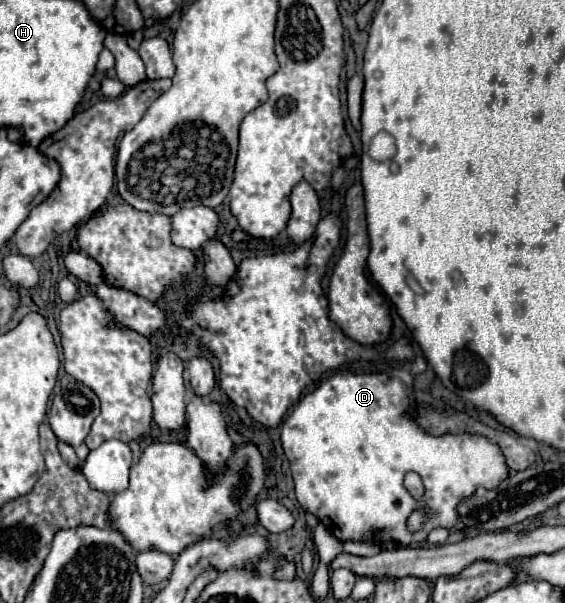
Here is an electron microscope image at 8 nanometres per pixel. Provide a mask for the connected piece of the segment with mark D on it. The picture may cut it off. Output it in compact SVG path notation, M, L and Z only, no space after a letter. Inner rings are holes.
M418 355L412 363L406 367L389 367L384 371L362 373L340 371L340 373L336 373L336 375L324 379L316 391L304 395L304 397L298 401L298 405L294 407L292 415L286 417L286 421L284 421L284 425L282 425L282 447L284 447L284 453L286 453L286 457L288 457L288 461L290 461L290 467L292 467L292 477L294 477L294 483L296 483L296 499L298 499L300 507L302 507L304 511L312 513L314 517L318 517L318 519L326 525L326 529L328 529L336 539L340 539L340 541L364 541L364 543L376 543L376 545L380 545L380 543L392 539L392 541L396 541L396 543L400 543L400 545L406 545L406 547L420 545L420 543L426 541L426 535L428 535L432 529L436 529L436 527L452 529L452 527L458 523L456 503L460 503L462 499L468 499L468 495L472 495L472 491L474 491L478 485L482 485L482 487L496 487L496 483L500 483L500 481L506 479L508 467L506 467L506 463L504 463L504 457L502 457L500 449L498 449L496 445L492 445L488 439L484 439L484 437L480 437L480 435L468 435L468 433L464 433L464 435L460 435L460 437L456 437L456 435L432 437L432 435L426 435L426 432L423 432L422 429L420 430L416 421L407 414L408 408L410 408L409 405L415 404L413 399L414 375L423 373L427 368L428 364L423 355ZM408 471L416 471L416 473L422 477L422 483L424 483L424 491L426 491L426 493L424 493L424 497L422 497L420 501L416 501L416 499L404 489L404 485L402 485L402 479L404 479L404 475L406 475ZM414 509L428 509L426 523L424 523L422 529L416 531L416 533L408 531L408 527L406 527L406 521L408 521L408 517L410 517L410 513L412 513Z

